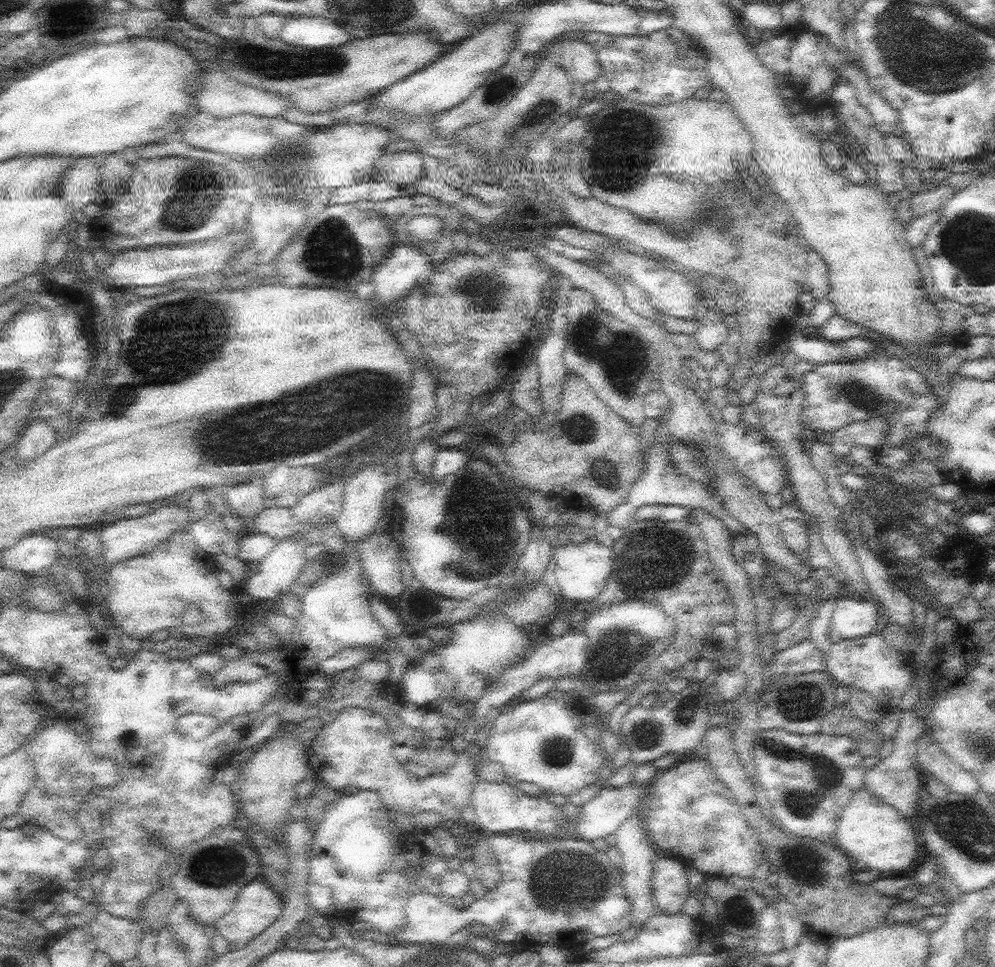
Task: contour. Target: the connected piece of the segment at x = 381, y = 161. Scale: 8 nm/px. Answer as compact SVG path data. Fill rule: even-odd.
M418 150L395 151L394 154L384 154L378 158L372 180L380 182L395 182L396 185L415 186L425 179L424 161Z

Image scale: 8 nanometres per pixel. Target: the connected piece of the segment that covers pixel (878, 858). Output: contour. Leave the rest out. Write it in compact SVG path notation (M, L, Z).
M861 788L846 805L835 836L849 856L862 860L862 866L878 872L904 872L916 860L921 845L913 824L902 812L865 788Z

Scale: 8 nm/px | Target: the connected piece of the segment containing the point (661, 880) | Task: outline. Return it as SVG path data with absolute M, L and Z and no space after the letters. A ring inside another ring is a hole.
M674 854L655 860L652 891L659 912L672 915L682 913L684 903L691 894L689 871L680 860L674 858Z

